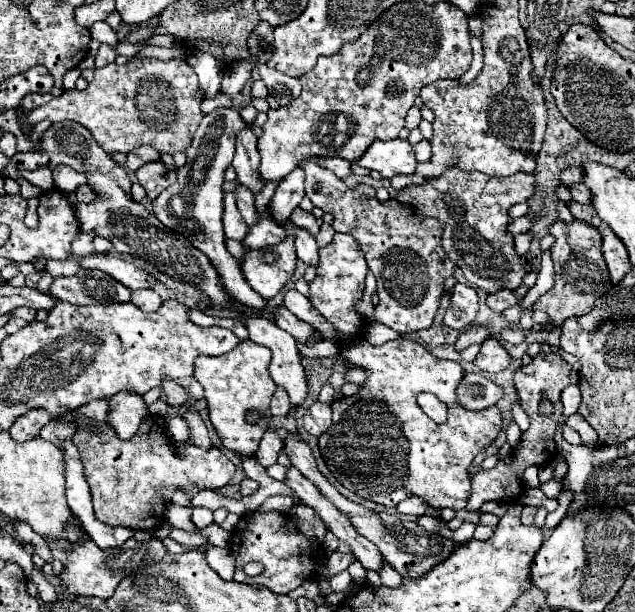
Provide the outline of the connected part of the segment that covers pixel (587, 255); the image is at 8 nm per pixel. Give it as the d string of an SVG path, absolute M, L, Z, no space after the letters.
M554 221L548 227L548 233L556 239L550 247L552 261L554 261L554 287L540 295L534 303L534 311L544 311L550 317L550 323L542 325L542 331L552 331L560 327L568 317L588 313L594 307L594 301L602 297L610 287L610 275L602 257L602 239L596 227L584 223L584 221Z

